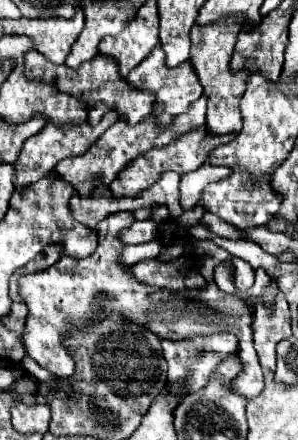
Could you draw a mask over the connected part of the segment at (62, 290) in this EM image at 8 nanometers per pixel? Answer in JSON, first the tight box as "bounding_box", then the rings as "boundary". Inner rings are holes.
{"bounding_box":[18,211,264,399],"boundary":[[[124,211],[112,213],[96,225],[98,249],[90,257],[74,259],[66,255],[46,271],[30,273],[18,279],[18,293],[28,307],[24,333],[22,333],[22,345],[26,353],[56,377],[68,377],[72,375],[74,365],[72,365],[72,357],[68,357],[68,351],[62,347],[62,337],[66,327],[82,325],[84,319],[96,313],[98,305],[104,311],[120,311],[120,313],[134,311],[134,321],[144,325],[146,329],[152,329],[152,333],[156,333],[158,337],[190,337],[192,333],[208,335],[208,333],[218,333],[220,329],[228,329],[236,333],[240,341],[238,355],[242,359],[242,373],[236,377],[236,381],[232,381],[232,391],[244,395],[246,399],[256,397],[264,387],[264,379],[262,379],[262,369],[256,351],[252,349],[252,317],[248,315],[248,307],[244,305],[244,301],[220,291],[220,307],[216,305],[216,309],[208,309],[204,303],[180,299],[180,295],[174,295],[166,289],[156,289],[138,283],[132,275],[128,275],[128,267],[118,263],[118,257],[122,253],[118,231],[128,227],[130,223],[134,223],[132,213],[124,213]],[[96,295],[106,295],[106,299],[98,303]]]}

